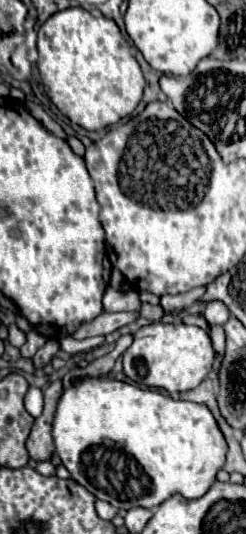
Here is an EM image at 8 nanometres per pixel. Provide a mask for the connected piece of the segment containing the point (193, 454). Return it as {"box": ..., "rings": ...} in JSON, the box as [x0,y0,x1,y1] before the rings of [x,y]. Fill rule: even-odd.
{"box":[52,377,228,511],"rings":[[[84,377],[64,389],[54,413],[52,437],[56,453],[72,473],[74,481],[96,499],[108,501],[124,511],[132,507],[154,509],[174,493],[182,493],[186,499],[202,497],[216,481],[216,473],[222,469],[228,451],[228,445],[206,405],[182,399],[176,401],[160,391],[140,389],[108,377]]]}

